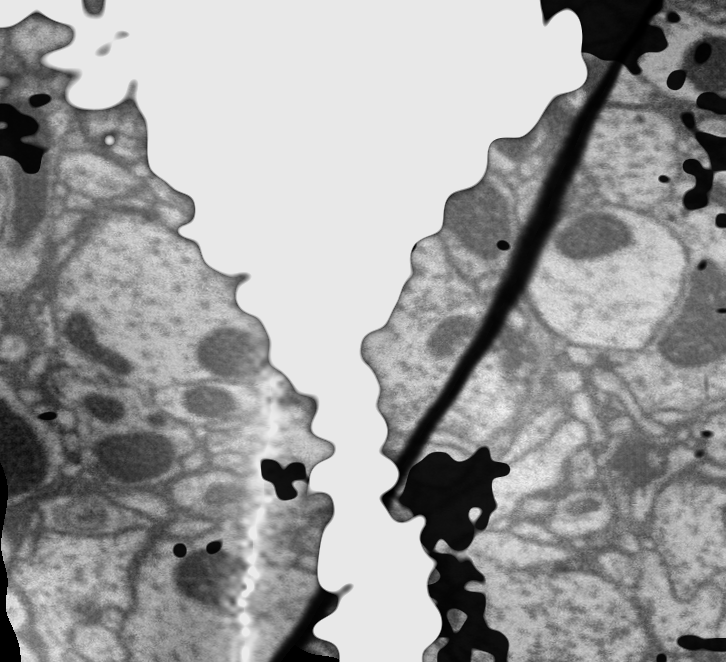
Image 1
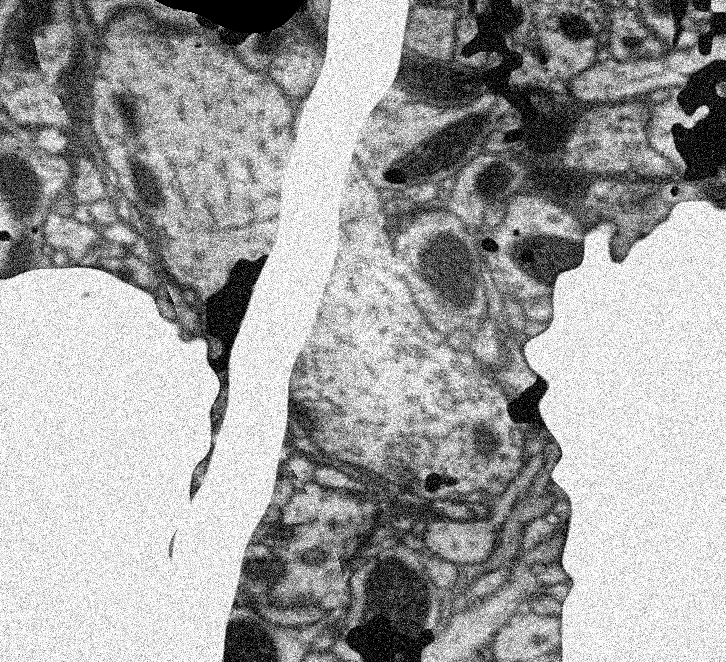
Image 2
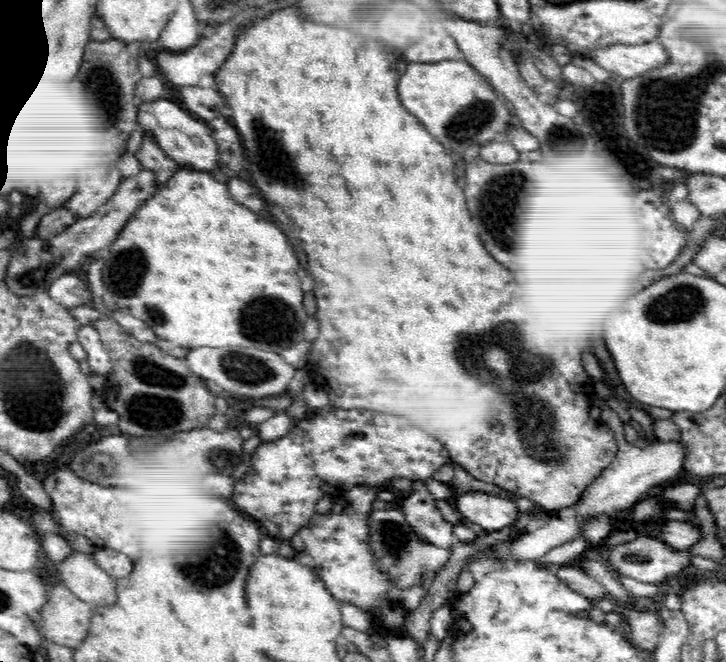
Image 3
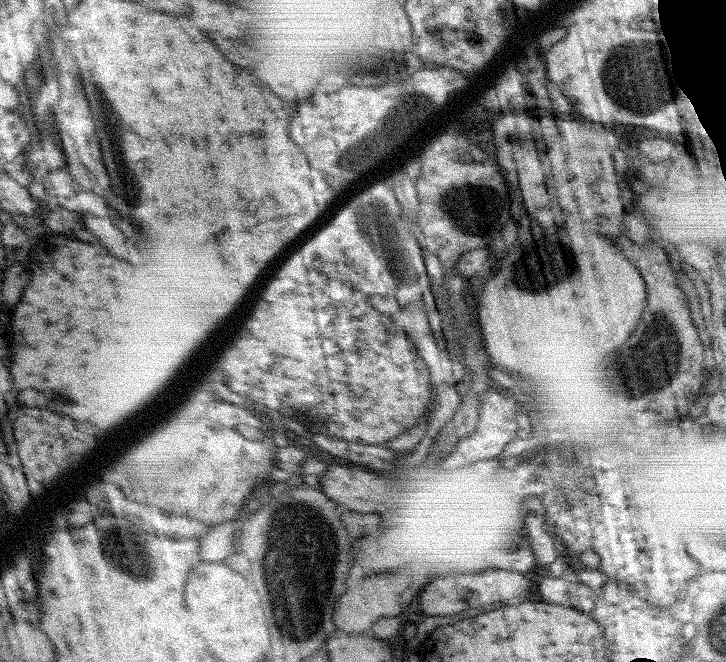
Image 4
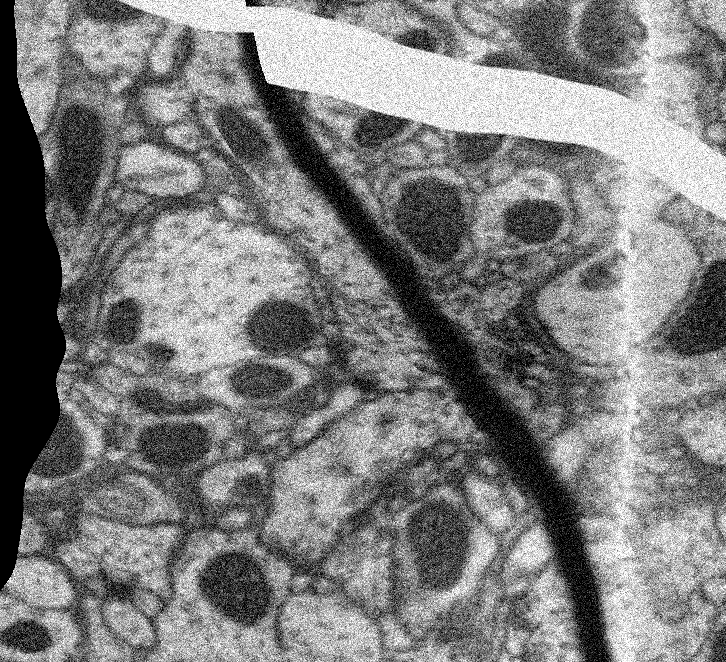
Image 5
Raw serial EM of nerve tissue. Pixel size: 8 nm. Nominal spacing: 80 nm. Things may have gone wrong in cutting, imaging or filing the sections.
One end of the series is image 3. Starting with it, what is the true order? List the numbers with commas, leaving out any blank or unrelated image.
3, 5, 1, 2, 4

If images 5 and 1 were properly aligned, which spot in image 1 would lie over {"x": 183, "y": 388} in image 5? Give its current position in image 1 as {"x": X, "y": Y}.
{"x": 143, "y": 404}

